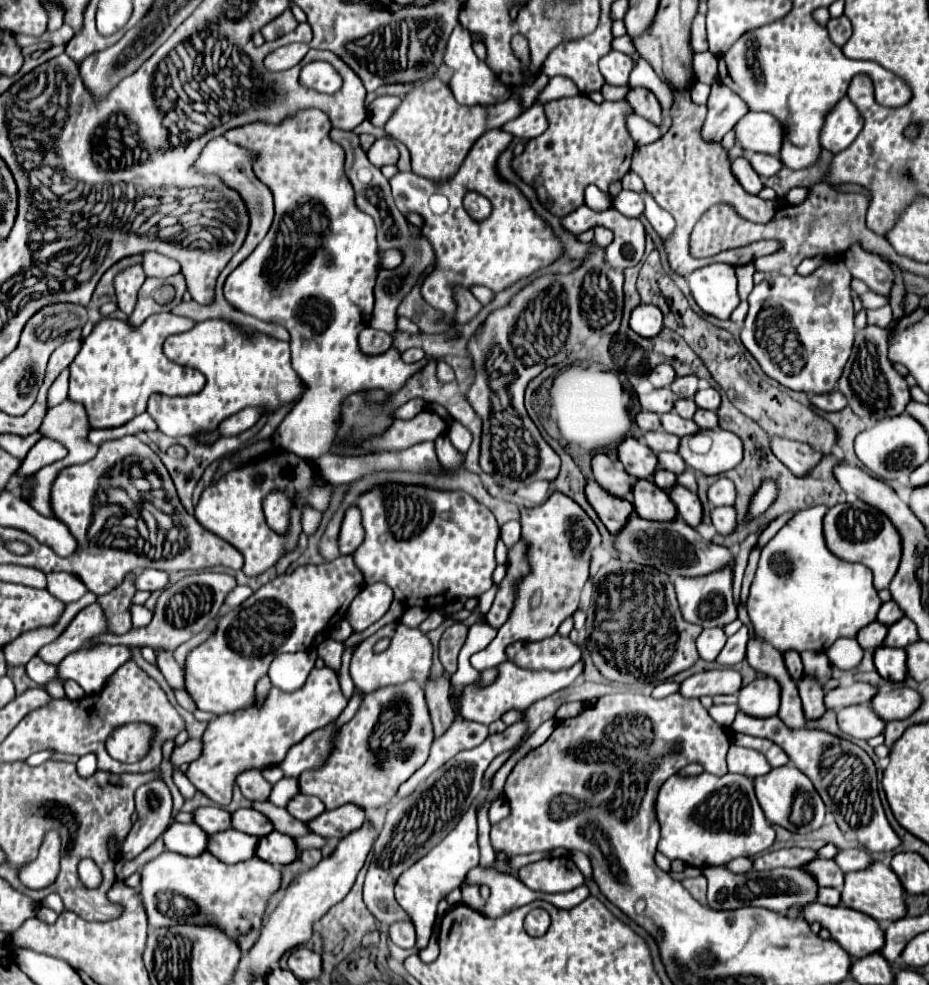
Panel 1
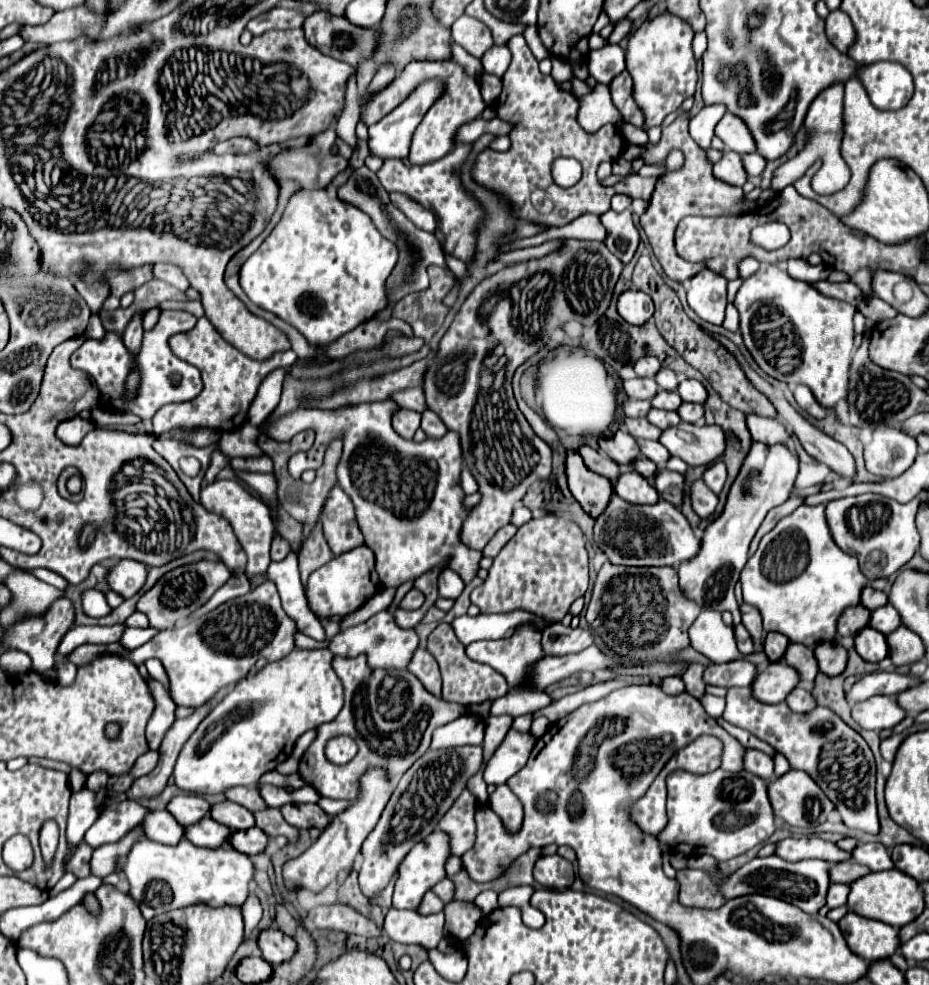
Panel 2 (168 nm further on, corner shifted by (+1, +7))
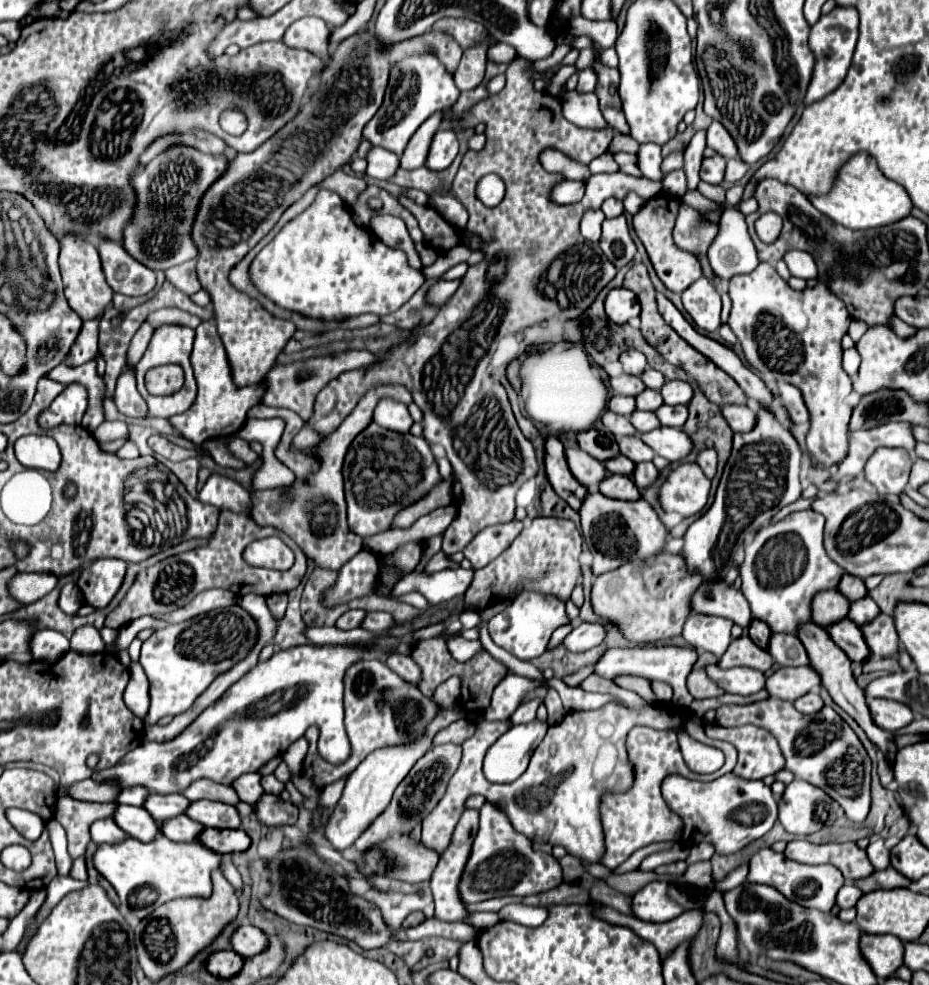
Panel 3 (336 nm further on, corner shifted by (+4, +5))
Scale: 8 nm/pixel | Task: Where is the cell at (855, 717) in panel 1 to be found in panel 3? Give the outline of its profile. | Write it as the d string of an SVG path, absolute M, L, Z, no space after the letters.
M872 698L872 700L868 700L868 706L870 706L874 722L882 730L898 732L900 728L904 728L912 722L912 710L908 706L902 706L902 702Z

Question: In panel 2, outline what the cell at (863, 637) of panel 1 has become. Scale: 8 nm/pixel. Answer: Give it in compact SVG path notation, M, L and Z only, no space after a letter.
M857 606L857 608L849 608L849 612L845 612L845 616L841 616L841 624L837 624L837 632L839 636L855 636L857 632L861 632L863 628L869 626L871 620L871 612L865 606Z

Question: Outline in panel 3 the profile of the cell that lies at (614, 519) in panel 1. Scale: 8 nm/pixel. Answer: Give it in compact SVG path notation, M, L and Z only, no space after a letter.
M554 436L546 438L544 468L546 468L546 476L548 476L554 492L570 508L578 510L578 506L582 506L582 498L586 496L586 488L578 486L578 482L574 482L574 476L570 474L570 470L566 466L566 456L564 456L564 450L562 450L562 442Z

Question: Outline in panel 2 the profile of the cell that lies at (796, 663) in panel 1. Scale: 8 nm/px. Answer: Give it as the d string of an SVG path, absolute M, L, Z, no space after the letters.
M771 632L765 638L765 654L767 654L767 658L771 662L779 662L785 656L787 646L789 646L789 638L787 636L781 636L777 632Z

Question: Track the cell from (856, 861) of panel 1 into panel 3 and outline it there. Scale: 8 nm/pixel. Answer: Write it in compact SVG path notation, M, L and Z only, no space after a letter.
M874 838L870 842L870 846L866 848L866 852L868 852L868 858L876 870L884 870L890 866L890 850L884 846L882 838Z

